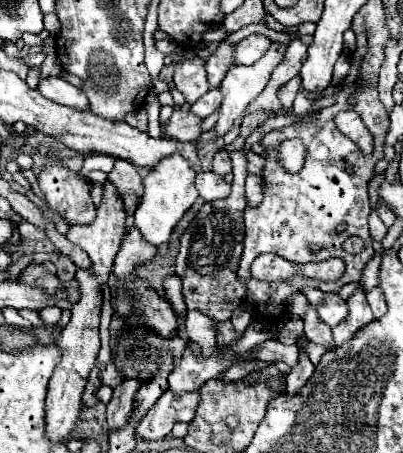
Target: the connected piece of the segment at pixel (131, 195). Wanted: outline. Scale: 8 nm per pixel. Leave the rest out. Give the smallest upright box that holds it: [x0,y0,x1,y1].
[110,158,144,214]

